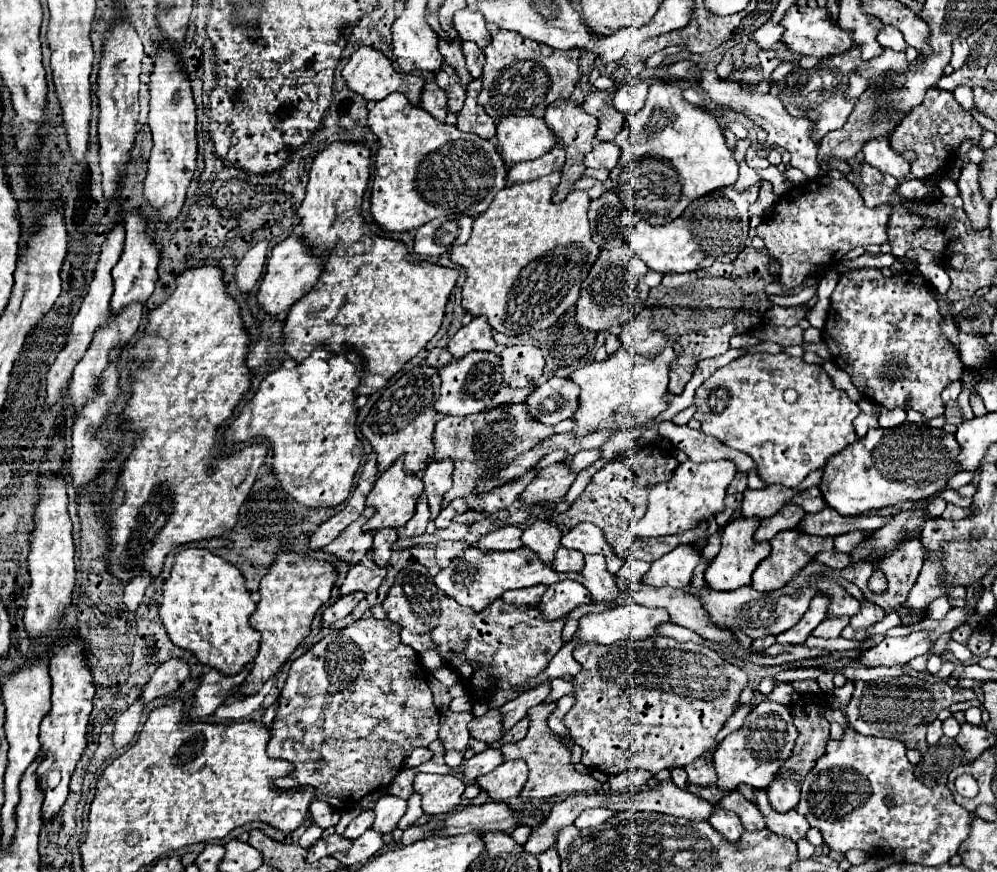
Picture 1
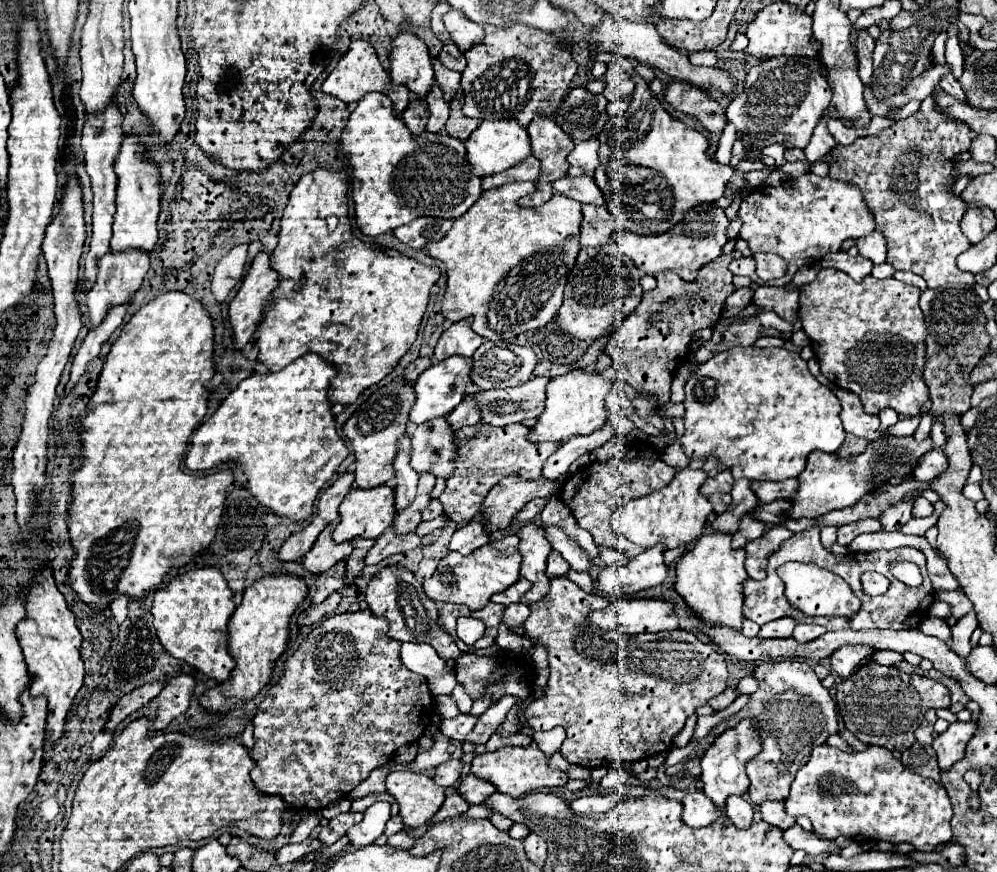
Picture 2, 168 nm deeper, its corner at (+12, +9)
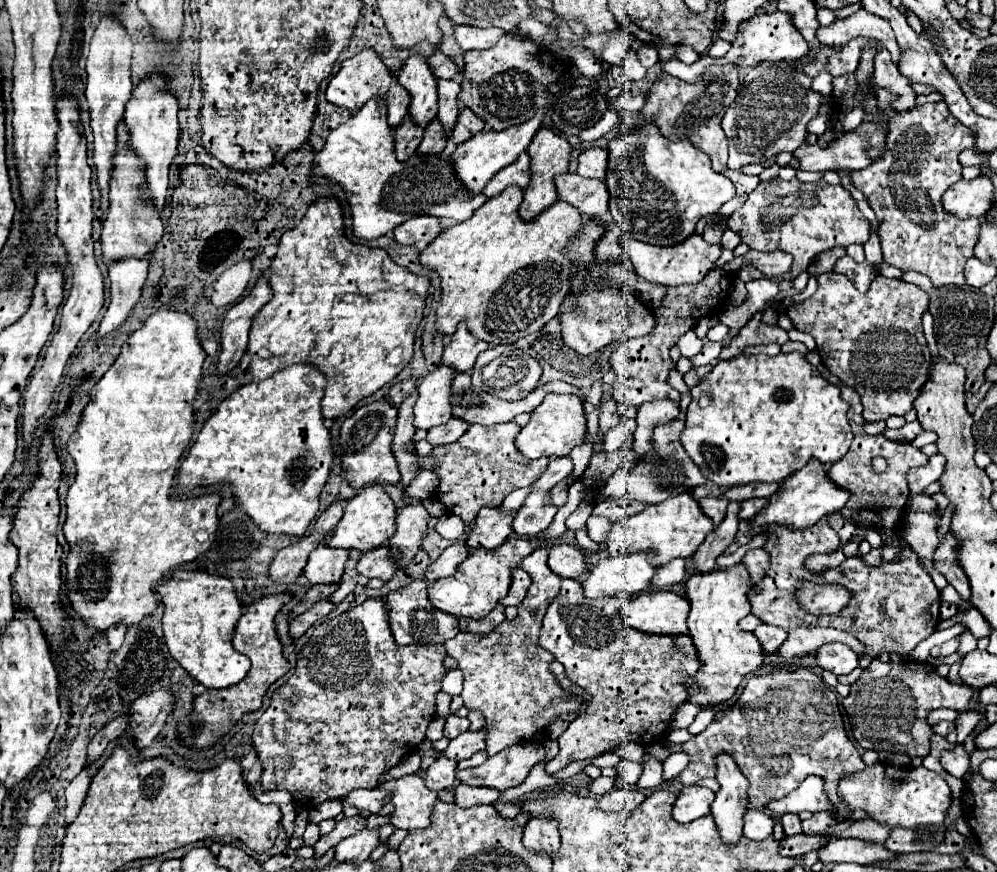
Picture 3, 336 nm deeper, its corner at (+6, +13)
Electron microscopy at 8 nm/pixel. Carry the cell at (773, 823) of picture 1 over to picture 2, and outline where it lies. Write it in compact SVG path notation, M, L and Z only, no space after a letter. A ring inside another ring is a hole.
M794 824L792 828L784 830L784 842L790 844L794 850L804 850L806 854L812 854L812 856L818 856L818 854L836 854L840 850L834 842L822 840L814 832L802 830L798 824Z

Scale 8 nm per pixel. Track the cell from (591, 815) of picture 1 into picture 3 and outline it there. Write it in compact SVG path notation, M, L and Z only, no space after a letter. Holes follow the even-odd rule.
M614 788L608 794L604 794L602 798L598 798L598 806L602 810L624 810L624 812L632 812L636 810L638 804L642 804L646 798L646 794L634 790L634 788Z

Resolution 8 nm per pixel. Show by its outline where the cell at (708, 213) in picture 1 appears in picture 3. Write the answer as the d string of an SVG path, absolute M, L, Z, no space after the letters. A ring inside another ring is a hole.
M690 236L682 244L674 248L662 248L662 246L652 246L652 244L642 244L638 240L626 240L624 238L624 248L632 260L634 272L658 286L670 288L670 286L680 286L680 284L698 284L714 266L714 262L720 258L720 248L710 246L702 240L702 236Z

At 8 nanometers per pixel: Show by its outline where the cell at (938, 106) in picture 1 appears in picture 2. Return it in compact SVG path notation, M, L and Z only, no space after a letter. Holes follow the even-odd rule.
M928 96L920 110L908 116L906 120L894 122L890 128L882 130L870 138L858 138L850 146L836 146L830 156L830 176L836 180L846 180L856 184L862 190L862 196L874 216L876 230L888 240L888 258L896 270L910 270L922 276L928 282L928 288L940 288L946 284L964 284L972 286L974 276L970 272L962 272L956 264L958 254L970 248L970 240L960 230L960 218L966 210L964 202L952 194L948 194L948 186L954 182L952 168L956 164L956 154L968 150L970 142L976 138L976 132L968 128L968 124L954 120L952 116L936 110L934 98Z

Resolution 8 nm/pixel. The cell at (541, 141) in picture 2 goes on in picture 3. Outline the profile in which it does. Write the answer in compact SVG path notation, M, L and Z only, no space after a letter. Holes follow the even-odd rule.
M540 128L532 140L532 144L528 146L528 154L530 154L530 184L524 192L524 200L520 204L520 210L518 214L522 216L524 222L530 222L534 220L540 212L544 212L546 208L550 208L554 204L556 198L556 192L554 192L554 176L556 174L564 174L568 170L568 164L570 164L570 150L572 146L562 138L562 136L556 136L552 130L546 130L546 128Z

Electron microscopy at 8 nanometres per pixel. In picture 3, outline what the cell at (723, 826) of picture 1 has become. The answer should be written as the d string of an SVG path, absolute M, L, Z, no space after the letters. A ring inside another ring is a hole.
M684 786L682 792L678 794L674 808L672 808L672 818L676 822L692 822L696 818L702 818L710 814L710 804L714 802L714 792L702 786Z

